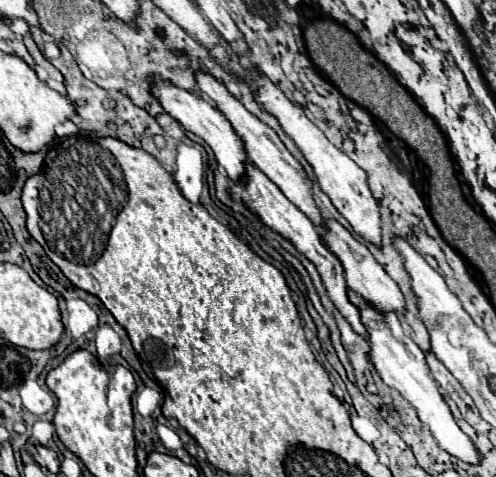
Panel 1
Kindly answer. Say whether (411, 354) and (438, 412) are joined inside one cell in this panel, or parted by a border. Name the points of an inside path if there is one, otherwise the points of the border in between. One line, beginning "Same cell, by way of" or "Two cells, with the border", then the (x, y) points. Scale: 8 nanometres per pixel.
Same cell, by way of (412, 383)

